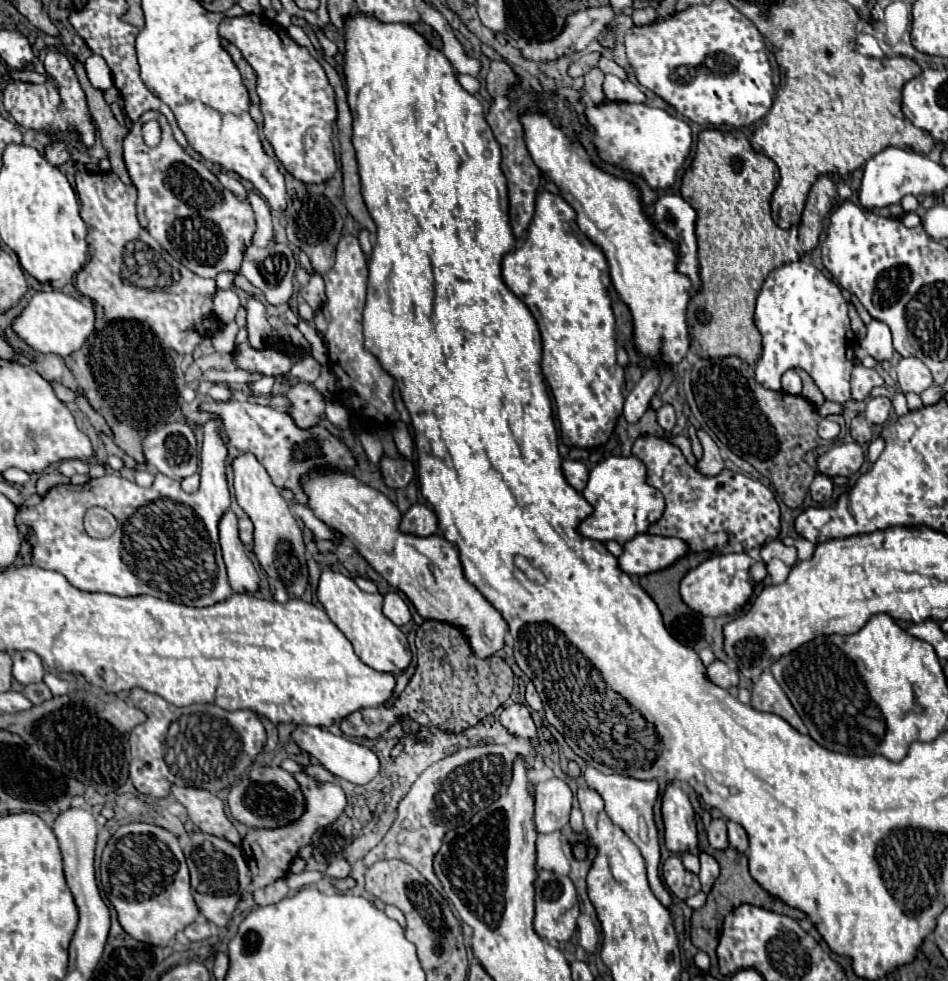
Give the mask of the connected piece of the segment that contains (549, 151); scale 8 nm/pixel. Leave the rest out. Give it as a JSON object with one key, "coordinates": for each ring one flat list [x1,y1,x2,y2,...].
{"coordinates":[[546,112,524,114,520,120,534,164,554,180,564,200,576,210,580,230,606,254,612,284,634,316,634,344,638,352,650,358,660,354,660,362,666,366,678,364,690,346,686,328,690,280,676,272,676,246,644,216,636,188,598,170,566,128,554,126]]}

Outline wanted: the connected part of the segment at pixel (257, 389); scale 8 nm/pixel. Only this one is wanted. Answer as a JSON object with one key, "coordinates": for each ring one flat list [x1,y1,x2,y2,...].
{"coordinates":[[264,376,264,378,258,380,258,382,248,382,248,388,250,388,252,394,256,394,256,396,266,396,266,394,272,392,272,386,274,386,276,380,278,380,276,376]]}

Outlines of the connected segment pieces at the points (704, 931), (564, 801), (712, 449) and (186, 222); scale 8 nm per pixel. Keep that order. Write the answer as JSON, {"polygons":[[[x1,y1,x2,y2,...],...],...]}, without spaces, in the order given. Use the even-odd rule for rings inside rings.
{"polygons":[[[726,848,726,850,716,850,714,856,716,856,716,860,720,864,720,876,714,882,714,886,712,886,708,898,706,898,706,904,702,908,694,910,694,914,690,918,690,940,698,950,704,950,712,958,712,962,716,960,716,946,718,946,718,936,720,936,718,932,722,928,722,920,732,908,738,908,740,904,754,904,754,906,760,906,760,908,766,908,766,910,772,910,772,912,778,912,778,914,784,914,784,916,790,916,794,920,804,918,804,914,800,910,786,906,782,900,770,896,764,888,760,888,760,884,748,872,746,854,740,854,734,848]],[[550,778,534,788,534,824,540,834,562,830,568,824,572,792,560,778]],[[698,430,696,434,698,434,698,440,700,440,702,448,704,448,702,460,698,460,696,466,698,466,698,470,700,470,702,474,714,476,714,474,718,474,718,472,724,468,724,462,722,462,722,458,720,458,718,446,716,446,716,442,714,442,704,430]],[[146,112,134,122,124,138,124,160,146,210,146,230,174,260,202,278,238,270,246,248,252,244,254,212,246,200,226,190,202,162,182,150,160,112],[148,120,156,120,162,128,162,140,154,148,146,146,142,138,142,126]]]}

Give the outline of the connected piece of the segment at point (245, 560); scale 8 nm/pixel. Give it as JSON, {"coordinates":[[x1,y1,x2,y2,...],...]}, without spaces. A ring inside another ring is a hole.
{"coordinates":[[228,510,220,520,220,546,232,590,238,594,254,594,260,588,260,576,238,538,238,518,232,510]]}

